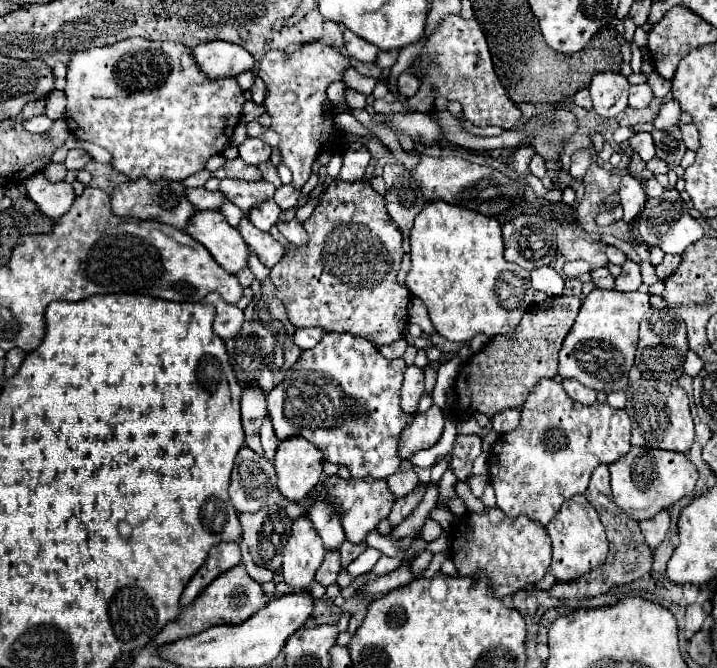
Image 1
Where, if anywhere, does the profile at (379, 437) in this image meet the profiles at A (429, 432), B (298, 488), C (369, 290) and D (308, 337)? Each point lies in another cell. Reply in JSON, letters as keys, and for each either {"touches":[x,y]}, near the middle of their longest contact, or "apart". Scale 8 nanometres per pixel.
{"A":{"touches":[400,437]},"B":{"touches":[308,442]},"C":{"touches":[356,336]},"D":{"touches":[314,346]}}

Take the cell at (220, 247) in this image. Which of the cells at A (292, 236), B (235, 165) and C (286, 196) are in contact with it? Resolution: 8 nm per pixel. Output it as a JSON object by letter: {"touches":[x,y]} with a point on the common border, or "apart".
{"A":"apart","B":"apart","C":"apart"}

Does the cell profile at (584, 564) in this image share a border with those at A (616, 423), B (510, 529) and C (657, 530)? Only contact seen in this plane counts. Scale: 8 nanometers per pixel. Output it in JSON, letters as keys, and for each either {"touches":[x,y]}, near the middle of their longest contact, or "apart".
{"A":{"touches":[562,505]},"B":{"touches":[551,547]},"C":"apart"}

